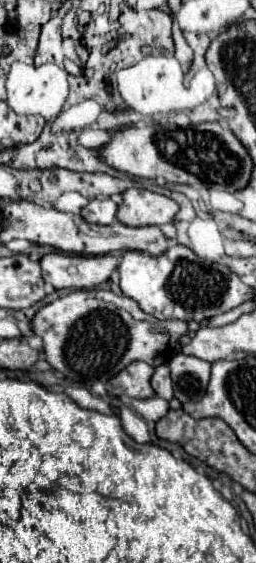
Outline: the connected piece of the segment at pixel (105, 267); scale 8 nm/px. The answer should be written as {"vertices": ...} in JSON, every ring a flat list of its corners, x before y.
{"vertices":[[46,254,40,260,44,282,56,290,84,290,96,288,110,280,110,274,118,268,116,256,70,256,70,254]]}

